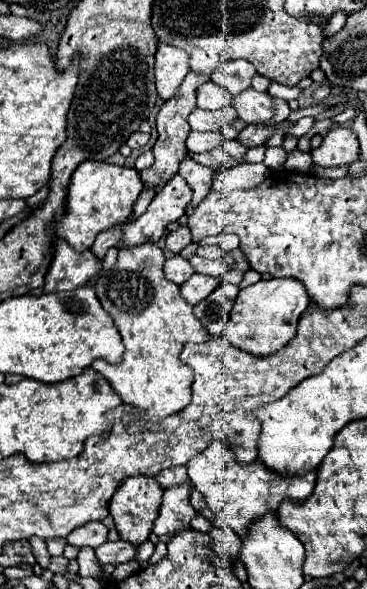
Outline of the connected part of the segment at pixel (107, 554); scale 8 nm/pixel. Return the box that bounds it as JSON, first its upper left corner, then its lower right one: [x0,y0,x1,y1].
[94,540,136,566]

